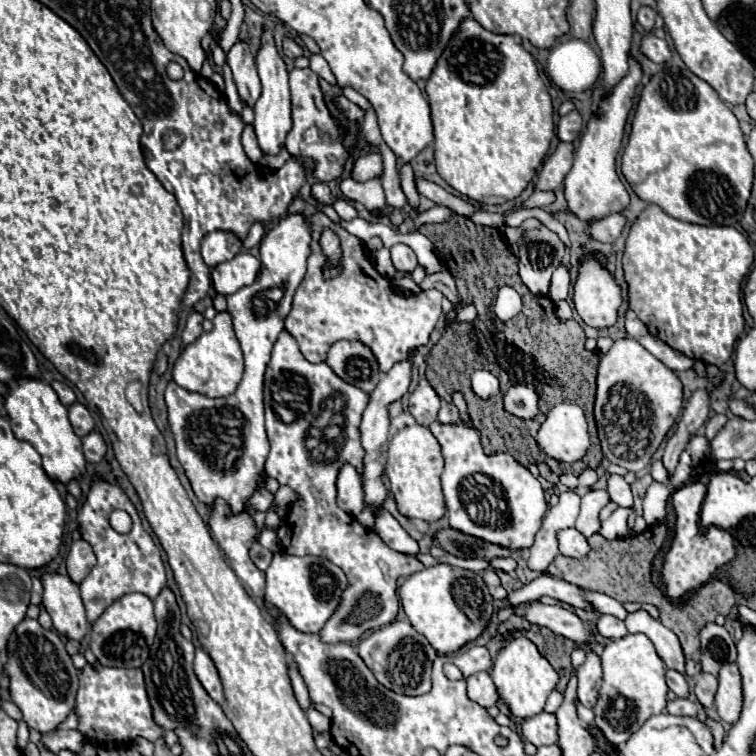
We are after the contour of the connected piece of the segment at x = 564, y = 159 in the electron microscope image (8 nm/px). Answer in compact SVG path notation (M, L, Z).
M560 143L556 147L556 151L544 161L544 165L538 173L536 187L542 191L554 191L564 181L566 173L572 167L572 161L574 161L574 145Z

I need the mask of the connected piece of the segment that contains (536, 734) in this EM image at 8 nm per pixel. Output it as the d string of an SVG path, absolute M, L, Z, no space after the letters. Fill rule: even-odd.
M538 713L534 717L528 717L522 723L522 735L526 741L534 743L536 747L542 745L552 745L558 741L558 733L556 733L556 715L554 713Z

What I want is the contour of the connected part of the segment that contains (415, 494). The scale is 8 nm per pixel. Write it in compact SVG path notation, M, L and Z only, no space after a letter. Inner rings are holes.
M422 425L404 427L390 439L384 473L388 477L390 493L394 495L400 515L408 519L422 519L428 523L438 521L446 515L446 501L440 487L442 469L444 457L440 451L440 443L436 441L428 427Z

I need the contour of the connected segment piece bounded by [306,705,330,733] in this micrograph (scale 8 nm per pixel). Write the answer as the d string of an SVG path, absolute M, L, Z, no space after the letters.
M312 705L308 707L308 719L310 719L310 725L318 731L318 733L322 733L322 731L330 731L330 719L328 717L324 717L320 711L316 711Z

